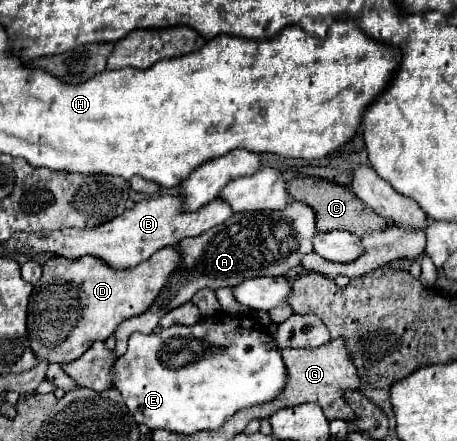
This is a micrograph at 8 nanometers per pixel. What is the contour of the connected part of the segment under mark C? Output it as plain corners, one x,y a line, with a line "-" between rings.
296,176
292,180
286,182
286,188
290,192
290,196
298,202
304,202
308,206
312,206
316,210
316,228
320,232
328,232
328,230
348,230
354,232
358,236
376,232
376,230
386,228
392,224
392,220
383,218
366,208
364,204
360,204
360,200
354,196
354,192
342,184
330,182
330,180
322,180
322,178
312,178
312,176

